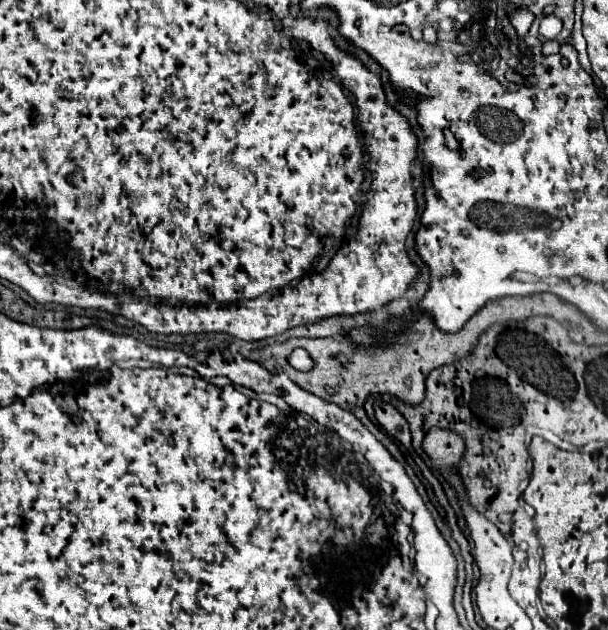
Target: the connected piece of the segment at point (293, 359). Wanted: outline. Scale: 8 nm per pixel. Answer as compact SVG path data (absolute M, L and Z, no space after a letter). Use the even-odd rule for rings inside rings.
M295 349L289 357L289 363L297 369L297 371L307 372L308 369L311 371L313 369L313 359L309 363L309 353L305 353L303 349ZM306 363L309 363L309 368L306 368Z

